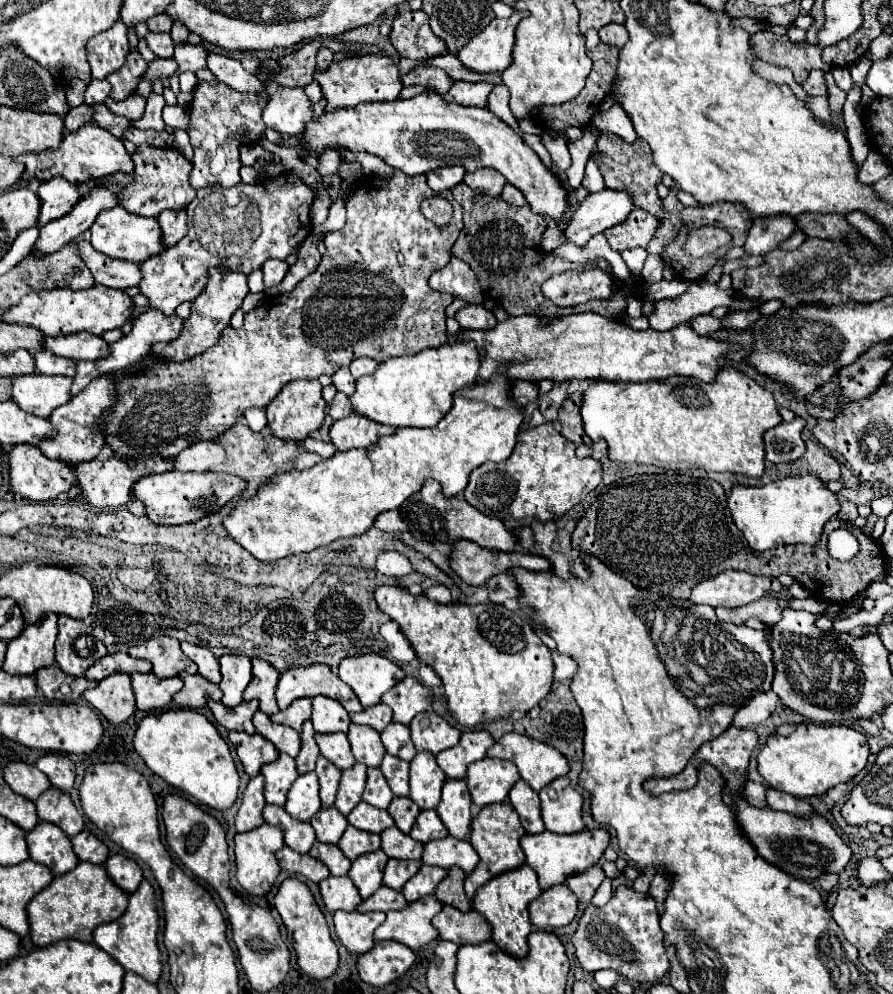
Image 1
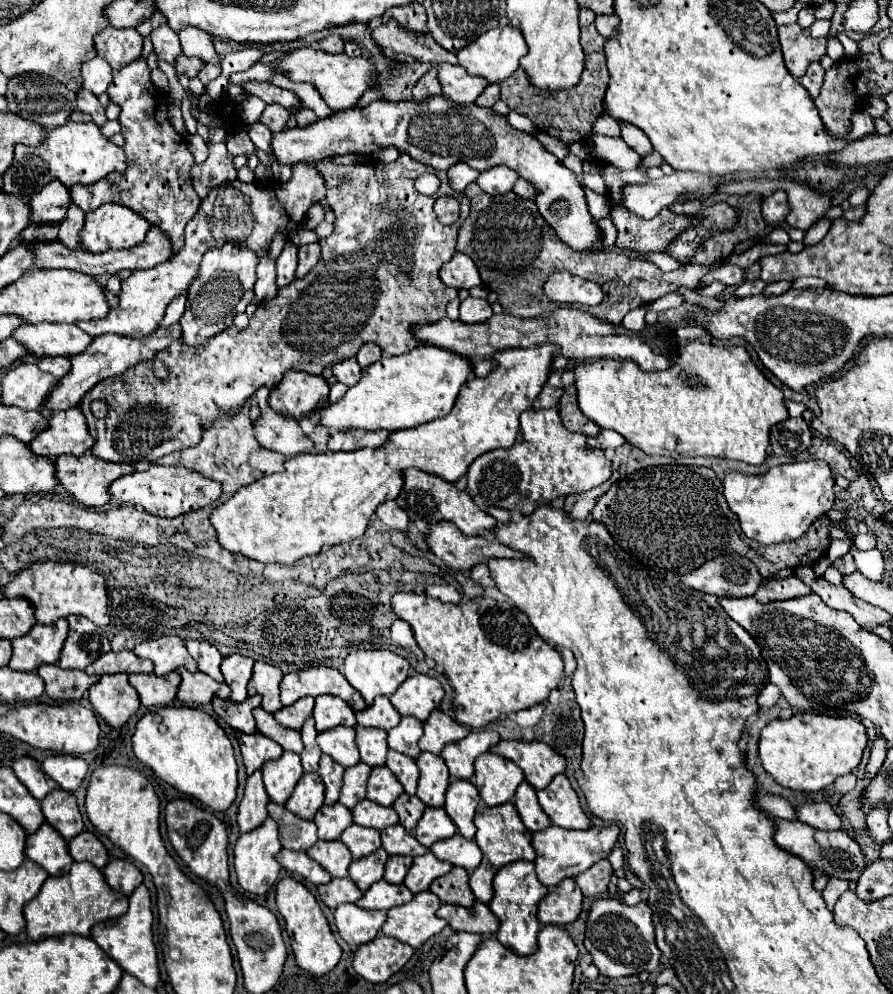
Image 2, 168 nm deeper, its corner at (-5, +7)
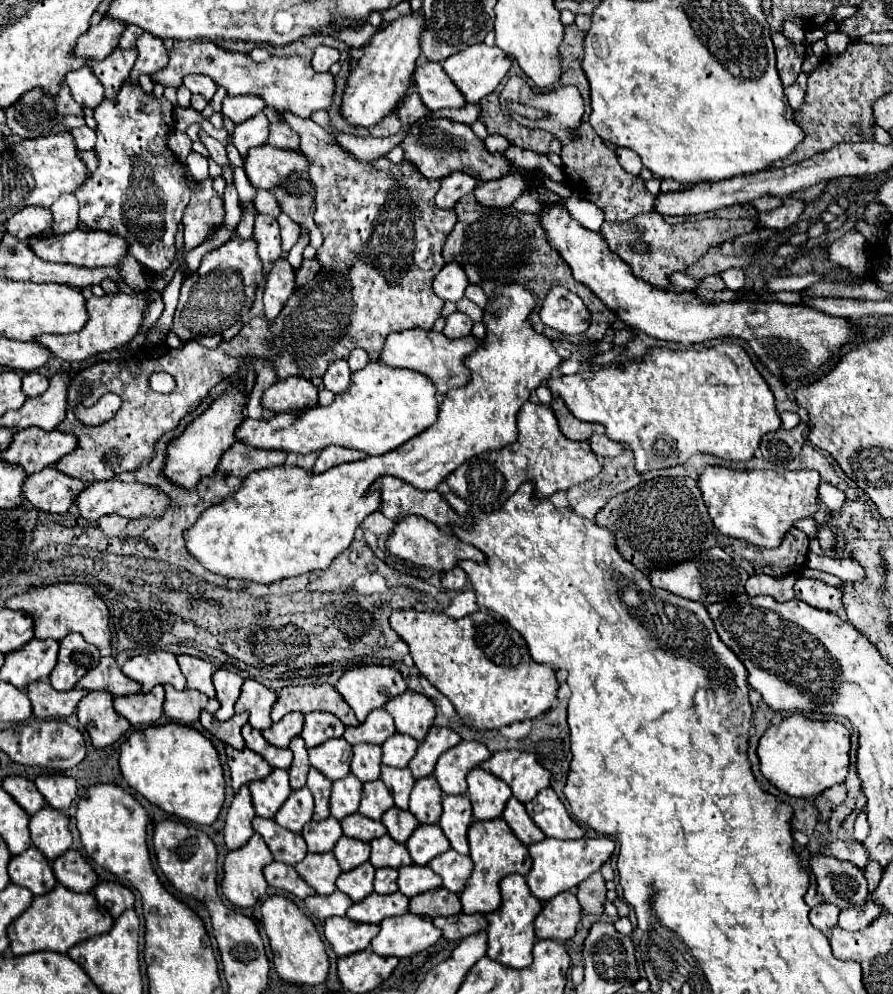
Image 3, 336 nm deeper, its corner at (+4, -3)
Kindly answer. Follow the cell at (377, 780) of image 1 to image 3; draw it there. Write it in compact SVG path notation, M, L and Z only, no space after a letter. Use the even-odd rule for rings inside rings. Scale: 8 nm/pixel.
M374 780L374 782L366 782L364 784L362 802L360 802L360 814L362 816L368 816L372 820L380 820L382 814L386 810L390 810L392 806L394 806L392 794L384 786L384 782Z

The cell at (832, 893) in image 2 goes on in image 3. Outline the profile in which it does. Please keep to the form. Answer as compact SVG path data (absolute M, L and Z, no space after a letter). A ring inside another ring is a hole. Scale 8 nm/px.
M820 904L810 910L810 922L814 928L818 928L826 936L830 936L828 932L838 924L838 914L840 914L840 910L836 910L836 906L822 906Z

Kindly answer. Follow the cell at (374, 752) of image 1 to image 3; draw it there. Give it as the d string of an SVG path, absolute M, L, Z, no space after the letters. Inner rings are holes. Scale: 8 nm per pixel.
M354 746L354 756L350 770L360 782L372 782L380 776L380 746Z

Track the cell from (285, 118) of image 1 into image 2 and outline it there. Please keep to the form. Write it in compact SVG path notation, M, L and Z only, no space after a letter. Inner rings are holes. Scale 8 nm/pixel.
M273 104L273 106L267 106L265 108L265 112L261 114L261 122L265 126L269 126L269 130L273 134L277 134L277 132L285 130L285 124L287 124L289 116L293 116L293 110L283 108L281 104Z

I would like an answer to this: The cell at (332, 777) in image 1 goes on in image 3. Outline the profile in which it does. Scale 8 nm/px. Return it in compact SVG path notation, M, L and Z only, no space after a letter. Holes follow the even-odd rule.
M316 768L310 770L308 774L308 782L306 788L312 792L314 796L314 820L324 820L330 816L330 800L332 782L328 782L324 778L324 774L320 774Z

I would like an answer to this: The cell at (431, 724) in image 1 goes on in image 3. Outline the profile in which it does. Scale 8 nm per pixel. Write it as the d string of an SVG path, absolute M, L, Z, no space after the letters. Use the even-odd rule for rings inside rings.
M434 726L428 732L428 738L418 746L418 752L416 752L414 760L408 764L408 768L412 770L412 776L416 780L424 778L424 776L430 776L434 772L434 766L436 766L436 760L440 758L440 754L450 750L458 742L460 742L460 736L454 730Z

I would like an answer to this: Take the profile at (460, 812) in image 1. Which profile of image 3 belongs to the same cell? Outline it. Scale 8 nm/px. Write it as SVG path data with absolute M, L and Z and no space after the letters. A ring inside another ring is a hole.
M444 796L442 818L438 826L458 854L468 854L468 828L472 824L472 806L466 796Z

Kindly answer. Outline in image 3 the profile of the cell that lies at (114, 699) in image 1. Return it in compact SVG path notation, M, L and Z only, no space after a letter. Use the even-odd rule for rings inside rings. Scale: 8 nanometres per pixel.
M88 692L76 710L94 748L108 748L130 730L130 722L116 714L112 700L112 694Z

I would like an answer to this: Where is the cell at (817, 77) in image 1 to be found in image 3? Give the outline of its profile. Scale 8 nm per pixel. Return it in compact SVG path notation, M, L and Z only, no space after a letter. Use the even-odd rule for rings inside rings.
M800 72L798 78L796 78L796 82L794 82L792 86L786 88L788 102L790 102L790 106L792 106L794 110L798 110L798 108L802 106L802 102L804 102L804 94L806 94L806 78L808 78L808 76L806 76L804 72Z

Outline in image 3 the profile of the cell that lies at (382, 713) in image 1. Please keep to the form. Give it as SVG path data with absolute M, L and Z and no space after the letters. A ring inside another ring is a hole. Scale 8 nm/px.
M380 708L380 710L374 710L372 714L368 714L366 722L356 726L356 728L346 728L344 732L344 738L356 746L356 744L384 744L386 738L390 738L392 734L396 734L396 728L394 728L394 720L392 716Z

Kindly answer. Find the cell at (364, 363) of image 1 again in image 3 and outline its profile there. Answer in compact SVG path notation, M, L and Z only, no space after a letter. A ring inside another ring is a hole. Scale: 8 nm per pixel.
M354 348L352 354L350 354L350 358L348 358L348 364L350 364L350 370L352 372L364 368L368 362L370 362L370 358L368 358L366 350L362 350L362 348Z

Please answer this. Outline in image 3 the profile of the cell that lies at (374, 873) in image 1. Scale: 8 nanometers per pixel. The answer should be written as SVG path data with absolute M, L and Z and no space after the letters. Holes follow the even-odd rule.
M364 862L362 866L350 872L342 872L340 878L336 880L336 888L348 894L354 902L362 902L374 890L372 880L374 880L374 866L370 862Z

